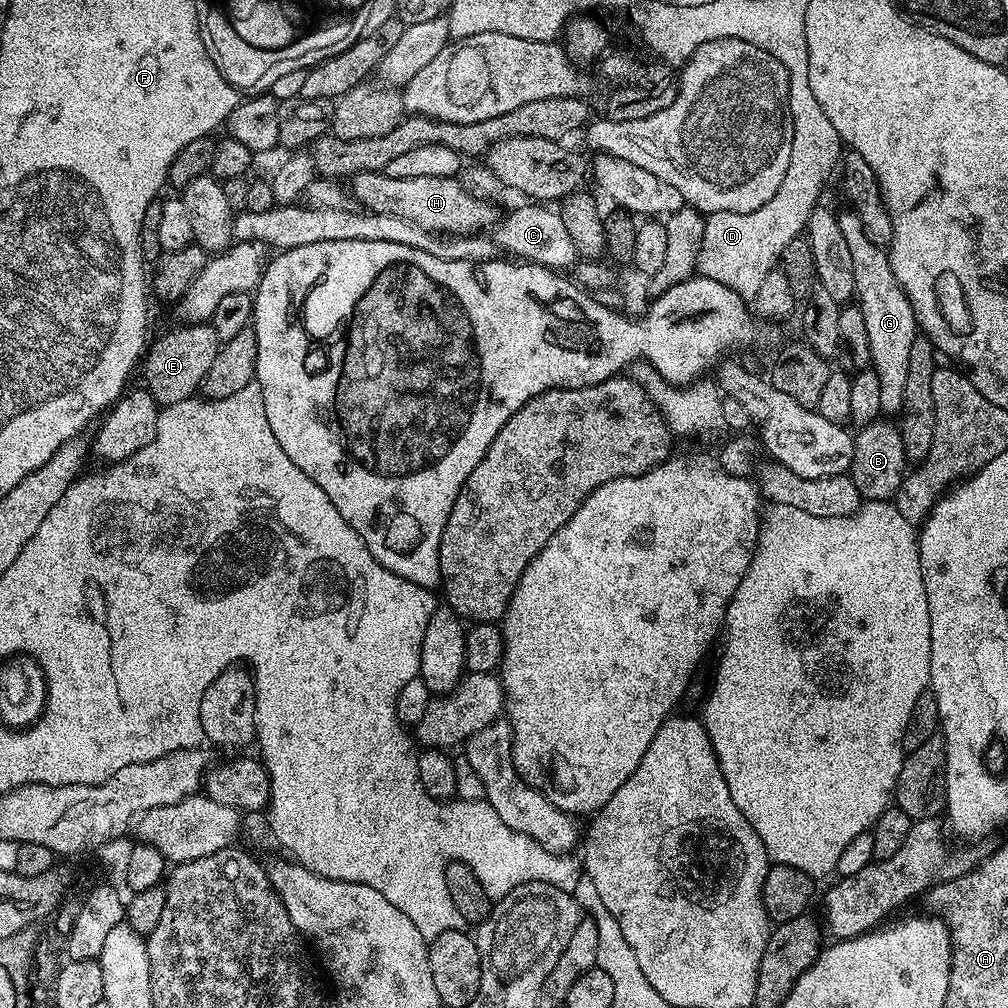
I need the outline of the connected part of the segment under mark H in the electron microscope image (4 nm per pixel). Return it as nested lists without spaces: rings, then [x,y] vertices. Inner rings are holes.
[[[360,172],[351,177],[351,199],[356,199],[361,209],[378,214],[406,218],[427,232],[437,234],[480,234],[491,229],[498,219],[493,205],[479,199],[451,176],[427,176],[426,178],[390,178],[385,172]]]

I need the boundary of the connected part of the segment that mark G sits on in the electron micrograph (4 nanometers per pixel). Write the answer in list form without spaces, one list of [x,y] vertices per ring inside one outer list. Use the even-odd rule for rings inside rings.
[[[847,210],[841,211],[838,215],[838,226],[842,226],[842,235],[850,249],[850,259],[854,270],[854,282],[856,283],[856,296],[862,310],[862,318],[866,321],[866,331],[870,337],[870,367],[878,374],[878,386],[880,387],[882,406],[881,413],[899,414],[902,410],[902,397],[906,391],[906,373],[910,366],[910,346],[914,346],[918,335],[916,315],[910,306],[910,298],[902,290],[898,278],[894,278],[894,270],[888,261],[888,253],[883,247],[879,248],[871,240],[869,229],[865,228],[858,212]]]

